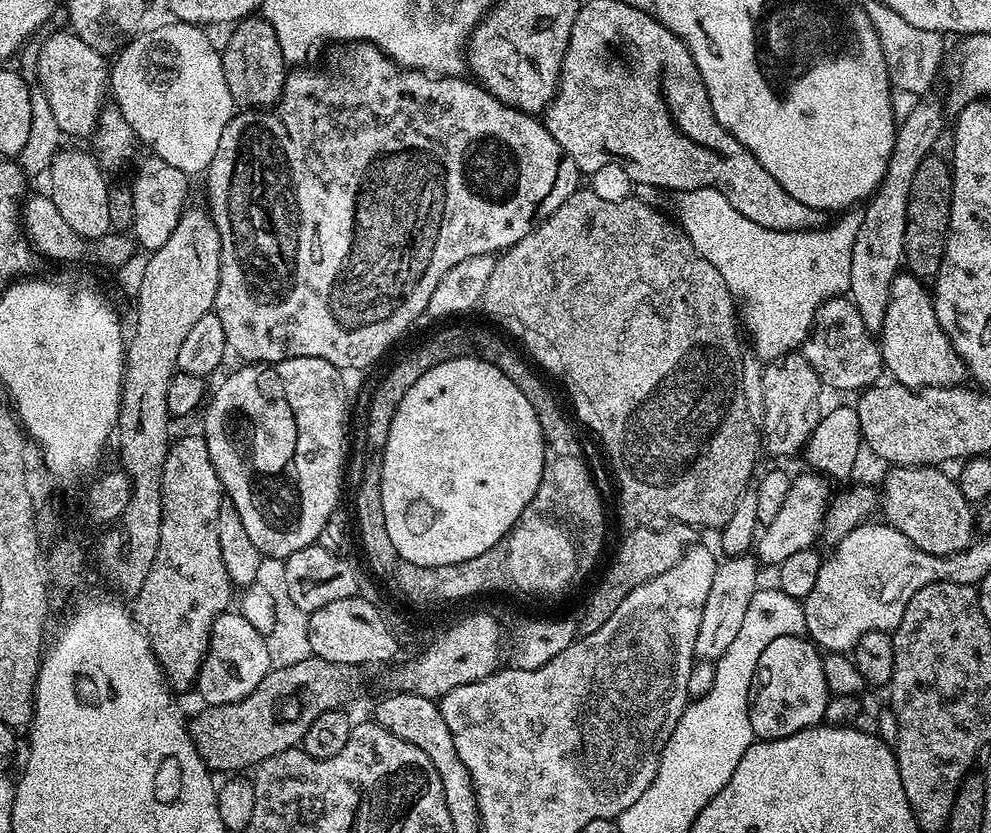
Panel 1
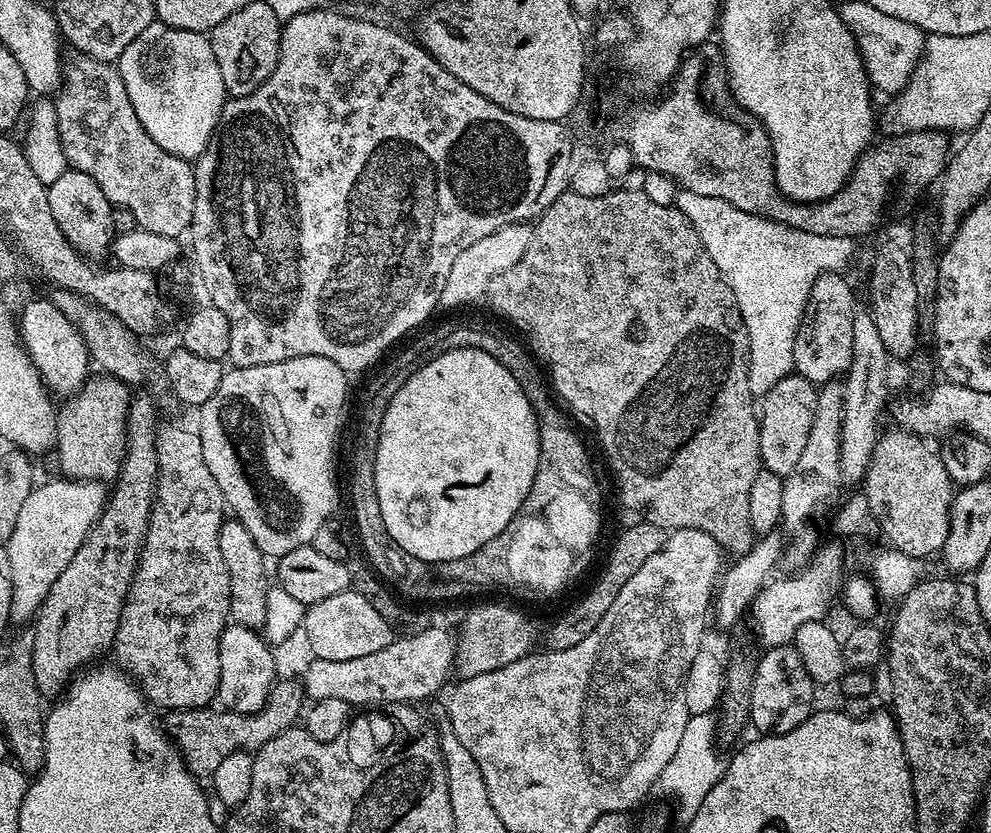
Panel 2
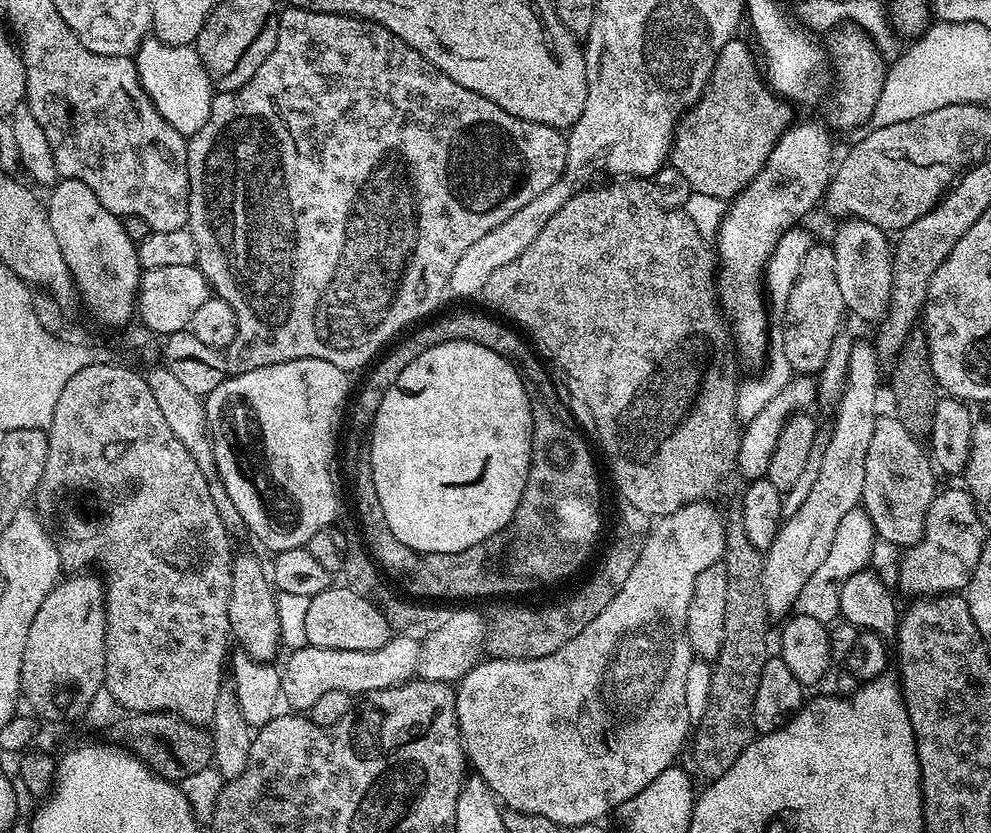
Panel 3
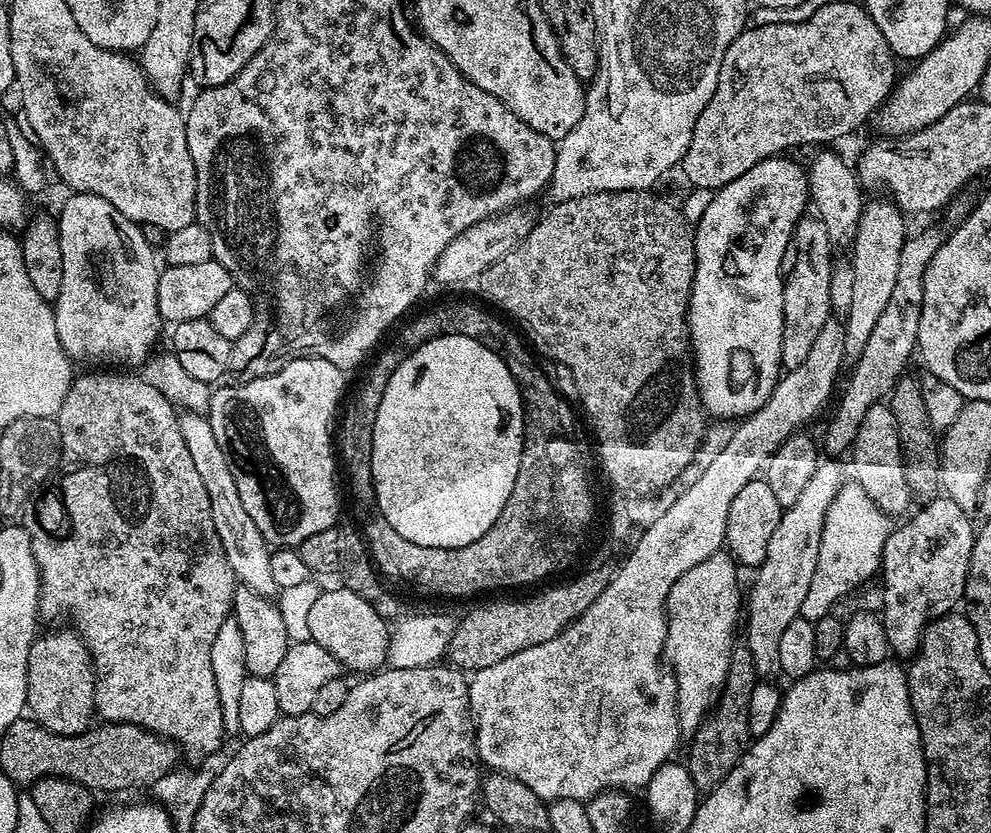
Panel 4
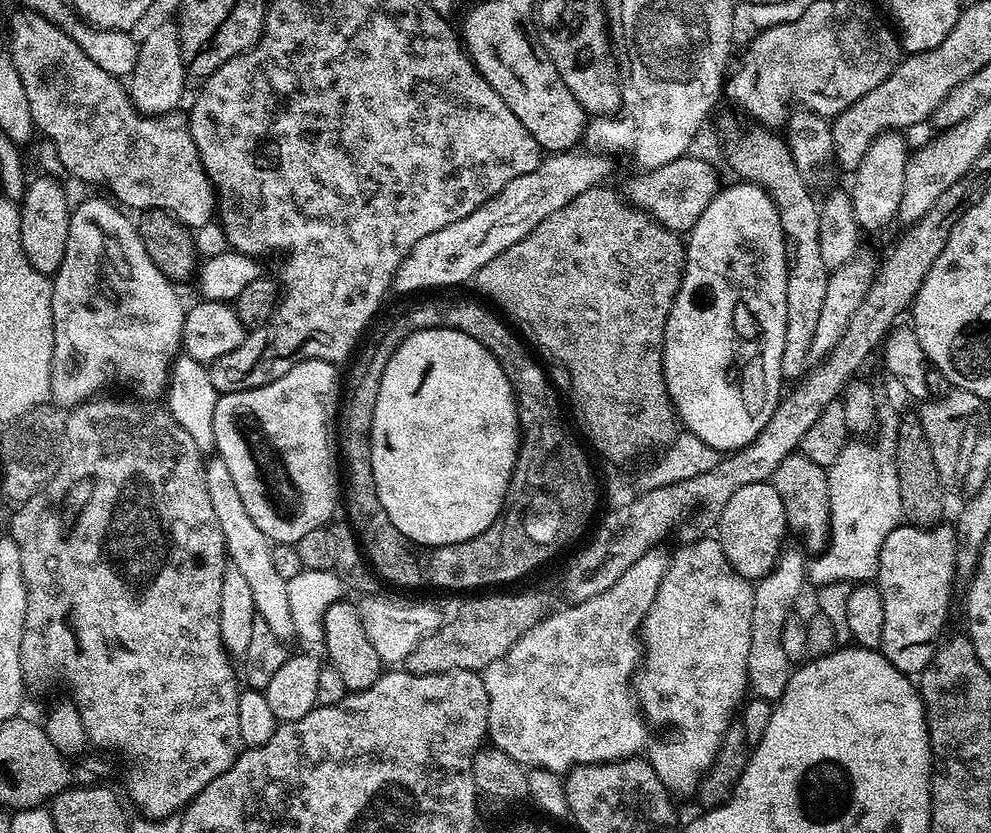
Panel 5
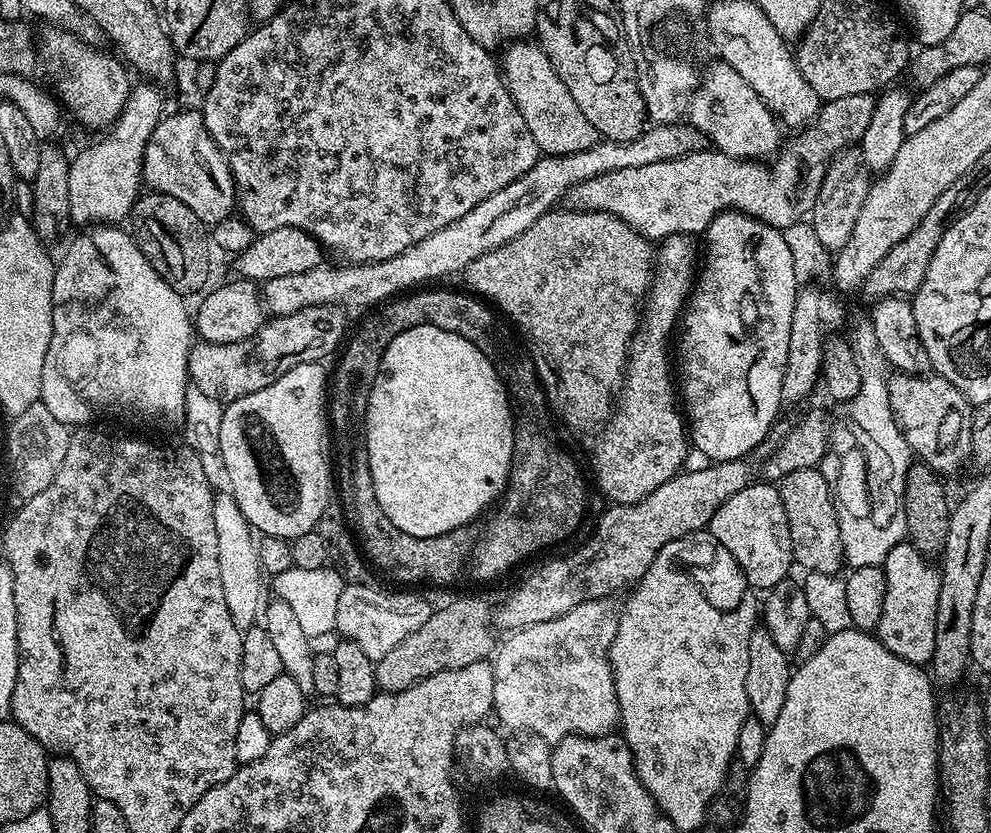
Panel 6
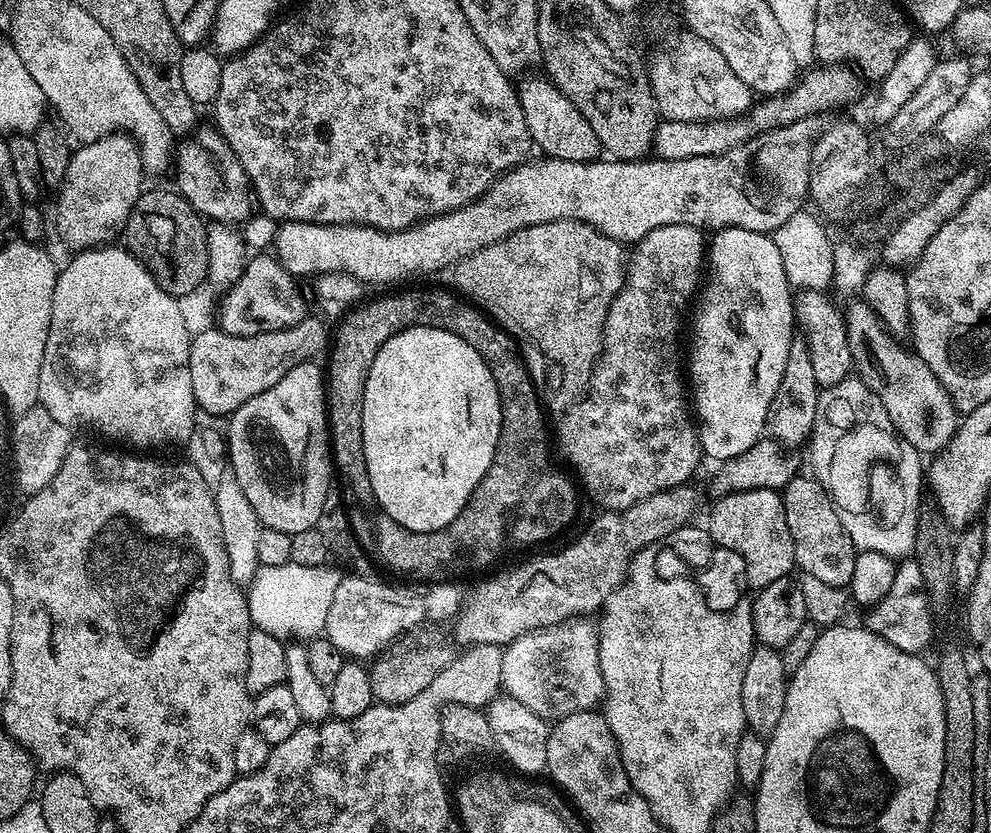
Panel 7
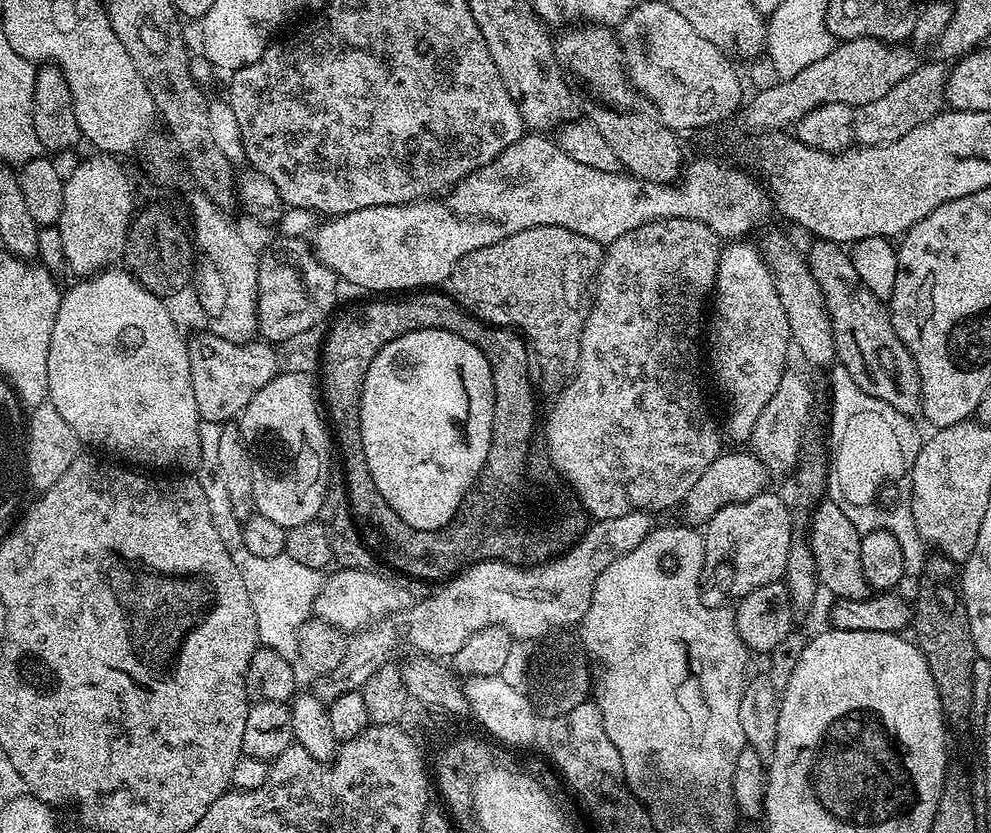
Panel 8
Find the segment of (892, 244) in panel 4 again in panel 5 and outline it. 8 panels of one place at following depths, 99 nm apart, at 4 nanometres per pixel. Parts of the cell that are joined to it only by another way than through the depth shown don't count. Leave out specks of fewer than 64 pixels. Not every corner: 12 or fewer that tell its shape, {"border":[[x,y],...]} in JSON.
{"border":[[881,132],[856,167],[855,218],[876,232],[899,215],[910,147]]}

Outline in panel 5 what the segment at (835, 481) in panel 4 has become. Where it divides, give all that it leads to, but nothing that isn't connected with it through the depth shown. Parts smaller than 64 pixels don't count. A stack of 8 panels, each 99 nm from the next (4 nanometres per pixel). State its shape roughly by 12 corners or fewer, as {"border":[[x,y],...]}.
{"border":[[785,547],[754,584],[748,686],[782,698],[794,671],[782,626],[806,588],[806,556]]}

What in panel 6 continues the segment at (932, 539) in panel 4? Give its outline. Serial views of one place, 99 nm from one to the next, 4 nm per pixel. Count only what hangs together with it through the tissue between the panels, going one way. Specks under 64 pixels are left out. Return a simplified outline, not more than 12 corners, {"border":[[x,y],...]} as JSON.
{"border":[[896,547],[876,639],[911,664],[934,654],[940,573]]}

